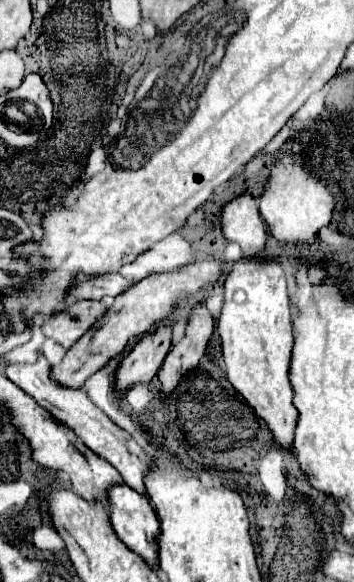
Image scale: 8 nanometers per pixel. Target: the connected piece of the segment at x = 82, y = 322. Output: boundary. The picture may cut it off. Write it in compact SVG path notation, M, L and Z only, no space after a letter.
M77 301L63 313L57 313L43 321L41 331L69 349L89 331L89 325L93 325L93 321L97 321L105 309L109 307L101 301Z

